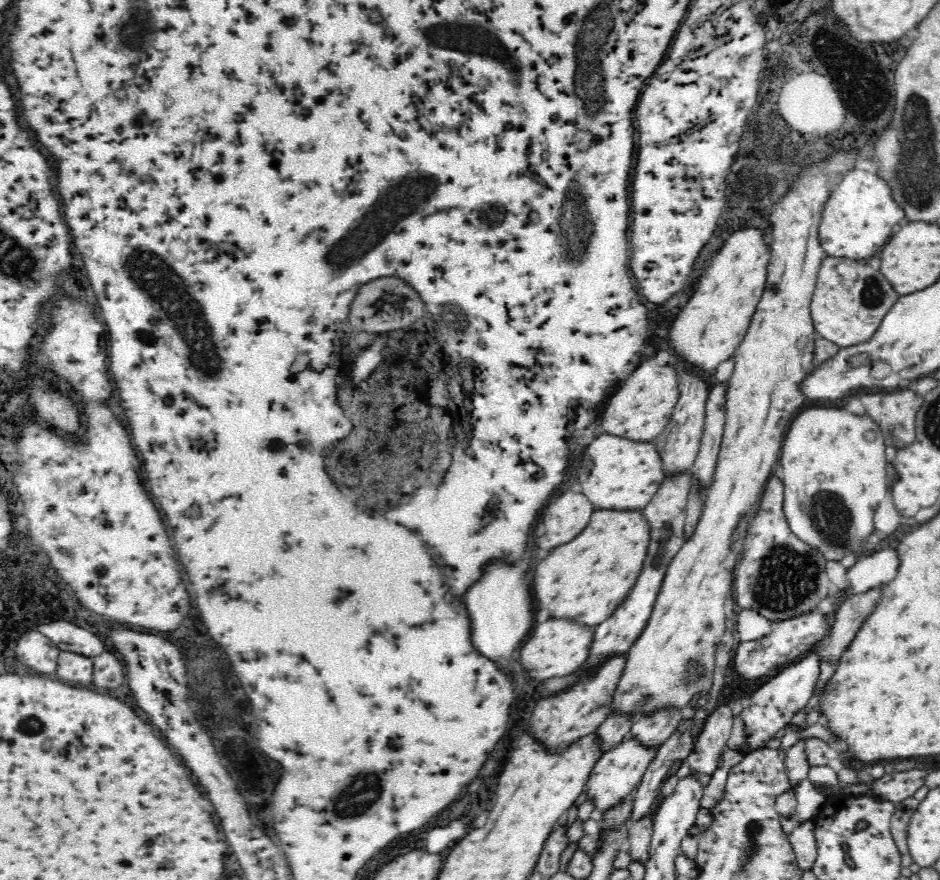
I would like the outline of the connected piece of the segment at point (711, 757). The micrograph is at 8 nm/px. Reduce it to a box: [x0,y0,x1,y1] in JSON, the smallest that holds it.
[684,704,733,774]

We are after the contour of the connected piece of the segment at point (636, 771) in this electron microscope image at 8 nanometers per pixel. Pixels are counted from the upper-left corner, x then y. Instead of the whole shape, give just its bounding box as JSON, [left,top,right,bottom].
[585,735,660,815]

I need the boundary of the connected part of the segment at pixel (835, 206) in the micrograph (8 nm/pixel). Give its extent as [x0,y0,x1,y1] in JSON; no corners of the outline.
[818,168,906,260]

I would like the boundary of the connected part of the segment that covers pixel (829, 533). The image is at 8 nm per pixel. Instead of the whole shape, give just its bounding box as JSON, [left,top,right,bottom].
[780,406,890,561]

